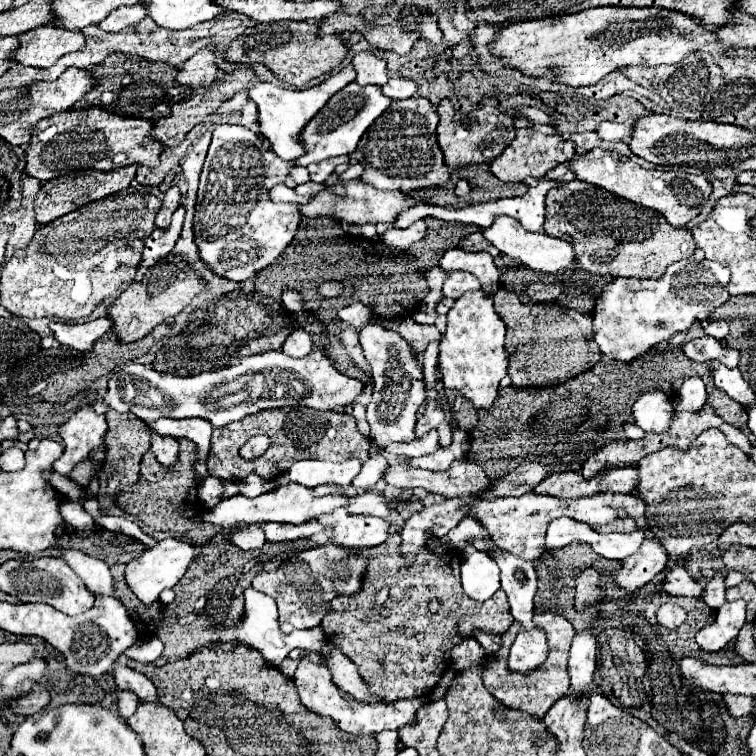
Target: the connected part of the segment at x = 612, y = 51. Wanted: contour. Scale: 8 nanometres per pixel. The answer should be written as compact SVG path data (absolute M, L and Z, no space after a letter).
M587 8L577 14L551 16L541 20L527 20L513 26L505 26L499 36L491 42L491 50L495 56L501 56L505 64L519 68L529 76L545 76L545 70L559 66L557 82L567 86L589 86L599 82L613 70L625 66L659 66L659 64L679 64L689 52L699 50L705 44L715 42L715 32L707 30L693 16L671 12L667 8Z

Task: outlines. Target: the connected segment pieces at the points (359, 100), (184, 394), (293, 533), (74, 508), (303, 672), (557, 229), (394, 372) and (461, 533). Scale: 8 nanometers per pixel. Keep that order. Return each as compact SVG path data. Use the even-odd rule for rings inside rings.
M357 82L347 84L347 88L339 90L331 100L325 104L325 108L305 126L301 134L301 142L305 146L305 154L295 160L297 166L309 166L311 162L321 162L325 158L341 156L341 154L351 154L365 130L391 106L391 98L383 96L381 86L359 86Z
M297 328L287 336L283 350L247 356L235 366L201 372L187 378L161 374L149 366L131 362L111 376L103 404L121 414L131 412L147 424L165 416L199 416L207 418L215 428L221 428L229 422L245 418L247 414L269 408L307 406L313 410L343 410L347 404L353 404L363 390L365 384L359 378L339 372L321 348L313 348L311 334L303 332L303 328Z
M309 520L305 524L263 524L263 532L267 542L283 542L283 540L297 540L297 538L311 538L313 534L321 532L323 526L317 520Z
M63 500L61 502L61 508L59 508L61 512L63 512L63 518L65 518L65 522L67 524L71 524L71 526L75 526L77 530L91 530L93 526L95 526L95 522L93 522L93 518L85 512L85 508L79 504L79 502L73 502L73 500Z
M303 660L295 672L295 684L301 696L301 702L311 710L317 712L321 716L331 716L337 726L345 732L351 734L375 734L381 730L399 730L405 724L413 724L415 720L415 712L427 704L427 700L423 698L405 698L405 700L397 700L397 702L383 702L383 704L361 704L357 700L345 700L341 698L337 686L331 680L329 668L325 664L313 664L309 660Z
M579 180L563 182L559 188L547 192L543 230L545 234L567 240L575 248L577 266L593 276L609 274L615 278L661 278L671 262L691 258L695 250L693 236L687 228L675 228L659 212L647 210L629 200L619 200L601 188ZM601 210L607 210L609 214L603 214ZM623 210L625 220L617 218L623 216ZM575 220L583 224L577 226Z
M377 324L363 326L359 332L359 342L363 346L365 358L371 362L373 368L373 398L367 404L371 440L382 448L393 442L415 440L415 414L427 398L419 358L411 356L411 348L407 348L407 340L403 340L399 332L391 332Z
M465 516L451 532L449 532L449 540L455 548L465 550L467 546L471 546L471 540L487 540L487 532L483 532L483 526L477 520L471 520L471 516Z

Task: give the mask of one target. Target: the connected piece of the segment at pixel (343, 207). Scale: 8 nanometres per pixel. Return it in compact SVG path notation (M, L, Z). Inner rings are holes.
M335 172L325 180L325 190L319 192L309 204L305 204L301 208L301 212L309 218L319 218L319 216L327 216L327 218L335 218L347 224L379 224L385 222L389 226L395 224L397 216L405 210L409 210L415 204L429 204L427 200L415 200L413 196L401 192L401 190L377 190L375 186L363 182L361 178L353 178L353 180L341 180ZM333 186L343 186L345 188L345 196L337 196L331 188Z

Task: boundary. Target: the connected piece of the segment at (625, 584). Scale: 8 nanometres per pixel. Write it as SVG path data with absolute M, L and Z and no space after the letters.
M647 538L641 550L633 556L627 556L621 562L621 568L615 570L615 584L627 592L635 592L643 584L651 582L665 568L667 568L667 552L663 552L659 540Z

